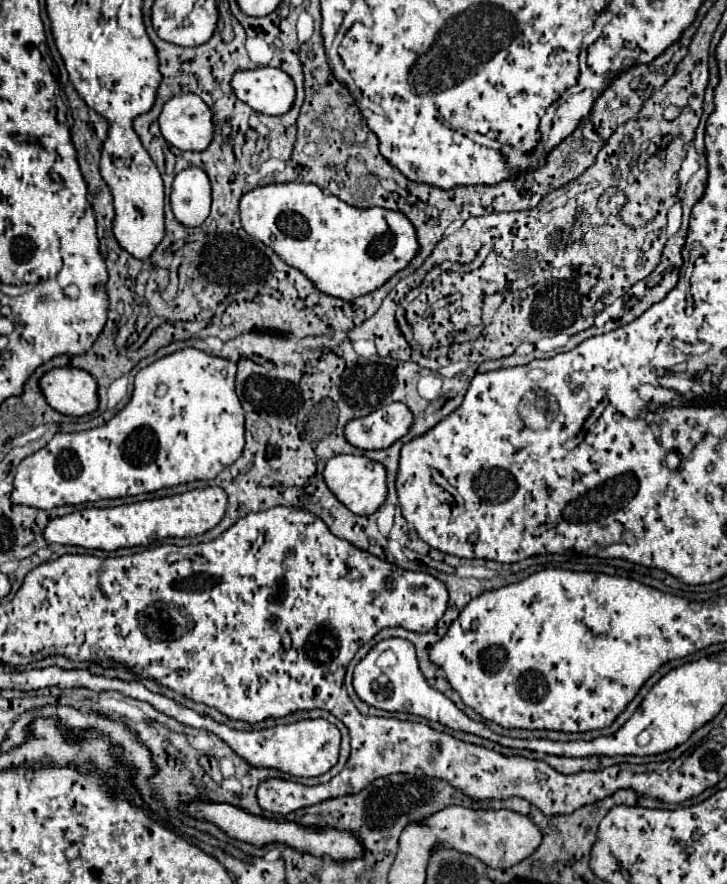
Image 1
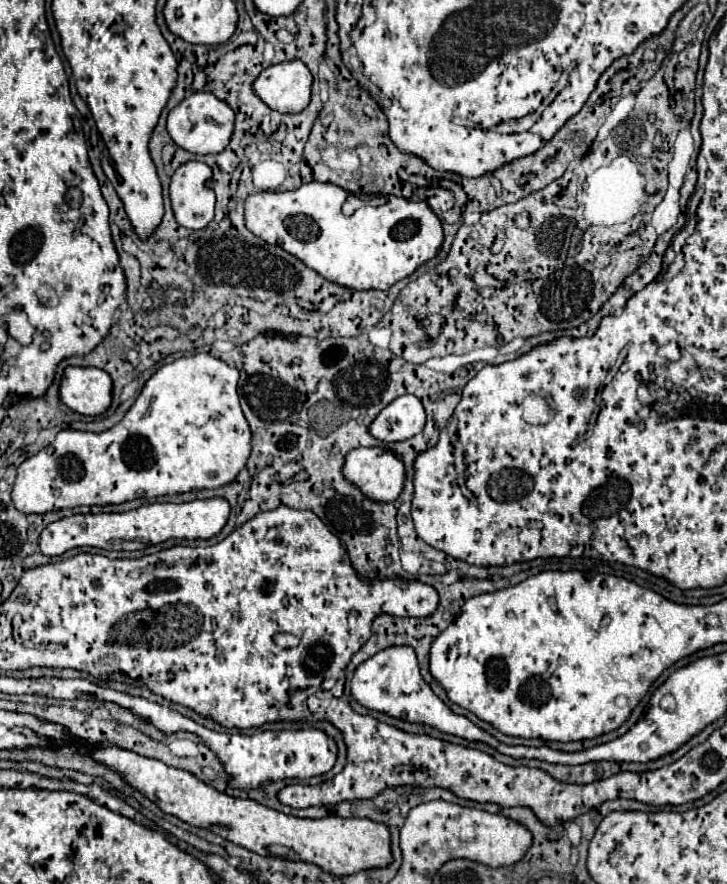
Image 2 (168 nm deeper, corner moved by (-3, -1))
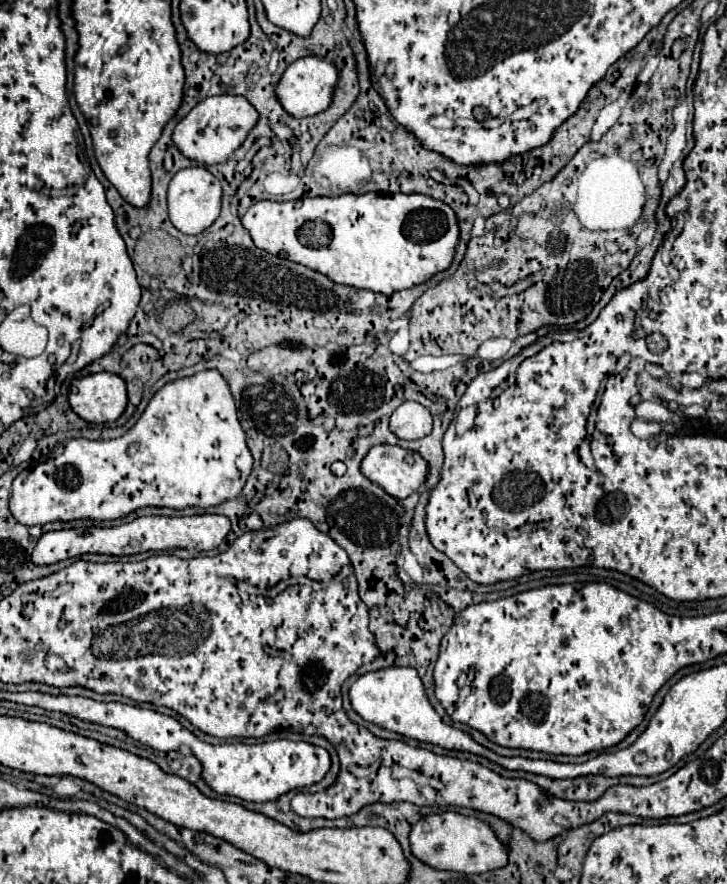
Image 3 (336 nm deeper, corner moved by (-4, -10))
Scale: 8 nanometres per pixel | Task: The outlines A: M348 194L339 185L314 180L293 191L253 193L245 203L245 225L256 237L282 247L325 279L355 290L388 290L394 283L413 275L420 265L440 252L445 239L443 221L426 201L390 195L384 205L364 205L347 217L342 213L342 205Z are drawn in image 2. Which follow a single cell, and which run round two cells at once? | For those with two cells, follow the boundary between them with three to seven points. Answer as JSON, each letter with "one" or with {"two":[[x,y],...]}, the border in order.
{"A":"one"}

